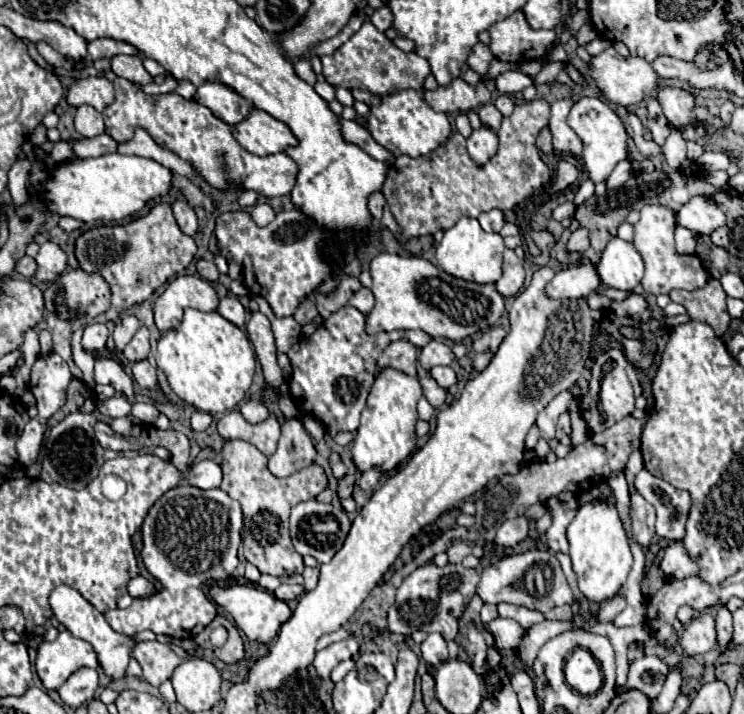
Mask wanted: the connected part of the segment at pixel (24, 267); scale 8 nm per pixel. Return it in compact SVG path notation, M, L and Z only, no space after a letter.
M28 255L24 259L20 259L20 263L16 263L16 271L22 273L24 277L28 277L28 279L32 279L36 275L36 269L38 269L36 261L32 257L28 257Z

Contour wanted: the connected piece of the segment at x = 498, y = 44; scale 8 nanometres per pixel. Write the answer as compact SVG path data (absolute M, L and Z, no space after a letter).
M514 11L506 23L494 23L488 33L494 57L508 63L544 59L558 41L554 29L532 29L522 11Z

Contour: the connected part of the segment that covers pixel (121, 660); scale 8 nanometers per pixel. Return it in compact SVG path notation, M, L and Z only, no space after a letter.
M58 585L58 587L50 593L50 607L52 607L54 617L56 617L72 635L76 635L76 637L88 641L90 645L94 645L102 669L104 669L106 675L110 675L112 679L122 679L122 677L126 675L126 667L128 667L128 661L130 661L130 645L132 645L134 639L142 639L142 641L156 639L156 635L154 635L152 631L142 631L142 633L136 633L134 637L116 633L116 631L108 625L108 621L104 619L104 615L102 615L94 605L90 605L76 589L72 589L72 587L68 587L68 585Z

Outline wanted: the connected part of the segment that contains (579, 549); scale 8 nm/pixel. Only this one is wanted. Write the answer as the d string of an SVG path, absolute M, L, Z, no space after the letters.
M598 499L598 501L580 505L574 521L568 525L566 535L568 535L572 567L578 575L580 591L590 601L596 601L596 603L612 599L626 583L628 571L632 567L632 553L614 503Z

